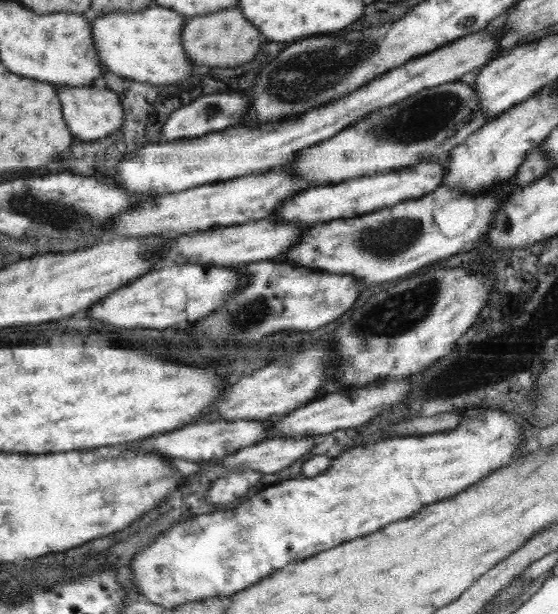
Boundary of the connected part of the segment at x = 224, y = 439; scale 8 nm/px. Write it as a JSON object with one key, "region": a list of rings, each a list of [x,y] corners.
{"region":[[[203,420],[199,424],[190,424],[181,428],[181,430],[173,430],[171,434],[159,434],[153,438],[147,438],[141,444],[143,452],[157,452],[157,454],[165,454],[169,459],[185,459],[195,462],[209,462],[211,460],[221,459],[223,456],[231,452],[237,452],[241,448],[255,445],[263,442],[268,438],[267,420],[232,420],[232,421],[207,421]]]}

